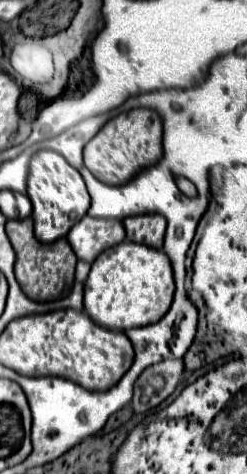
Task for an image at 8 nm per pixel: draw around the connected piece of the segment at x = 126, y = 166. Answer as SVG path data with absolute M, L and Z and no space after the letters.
M135 108L129 112L121 112L119 116L111 118L95 138L83 150L85 166L93 172L93 176L105 184L119 186L129 182L141 168L155 164L163 156L161 146L163 124L161 116L149 108Z

